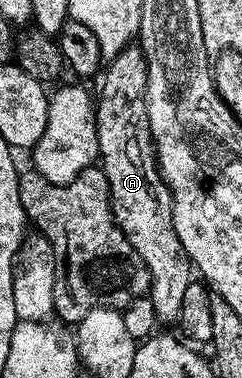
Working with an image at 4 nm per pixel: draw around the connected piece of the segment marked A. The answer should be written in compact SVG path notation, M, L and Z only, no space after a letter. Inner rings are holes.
M129 45L123 51L119 51L107 67L103 72L105 75L104 84L100 87L100 99L98 95L94 106L96 108L96 136L100 150L98 159L102 164L102 170L110 189L112 215L122 229L126 241L134 245L138 257L142 257L150 273L152 280L147 297L153 303L157 320L161 324L172 325L178 317L178 309L182 309L186 288L194 282L194 268L186 249L182 249L182 241L178 241L178 233L174 229L172 220L172 194L168 184L160 175L160 167L156 163L156 149L152 145L148 120L148 62L139 45Z

